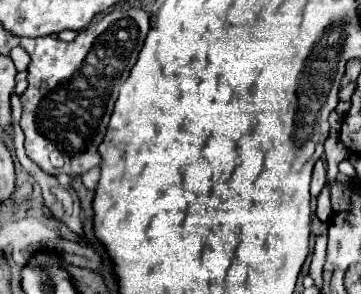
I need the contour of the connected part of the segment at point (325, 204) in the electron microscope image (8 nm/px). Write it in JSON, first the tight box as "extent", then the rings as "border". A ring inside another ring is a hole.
{"extent":[315,183,333,222],"border":[[[326,183],[317,198],[317,207],[315,212],[317,217],[324,222],[327,222],[333,215],[333,210],[330,202],[330,189],[331,186]]]}

